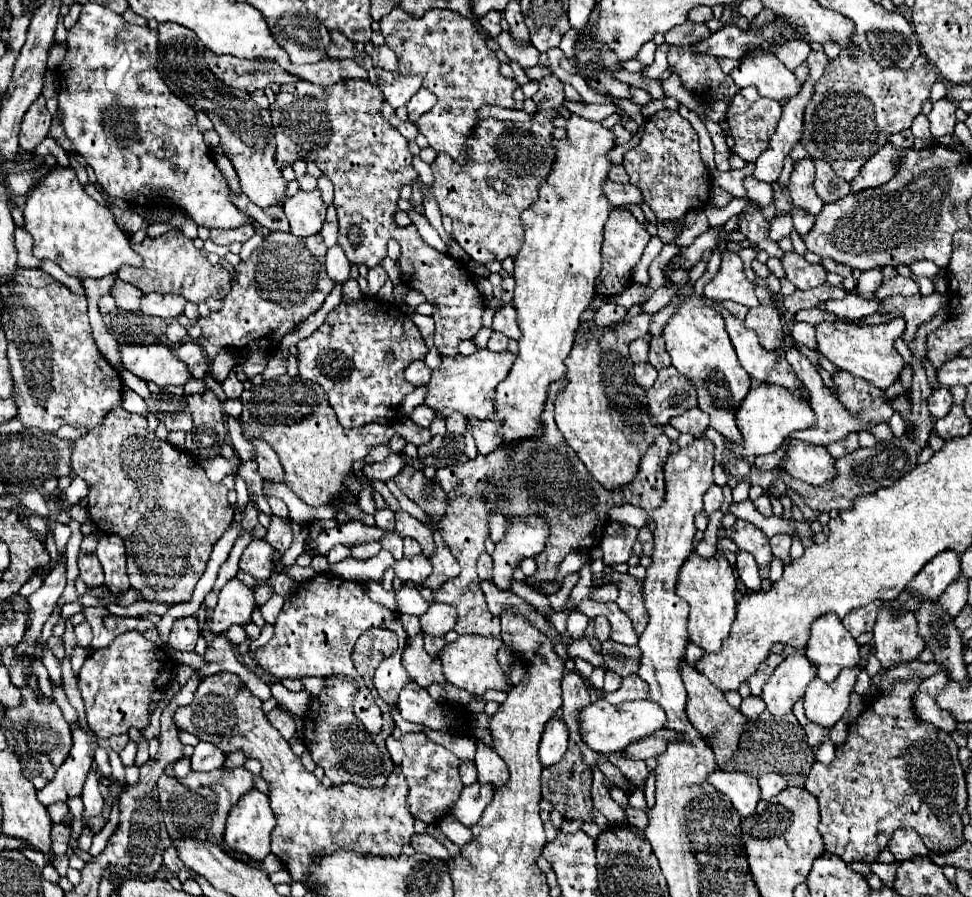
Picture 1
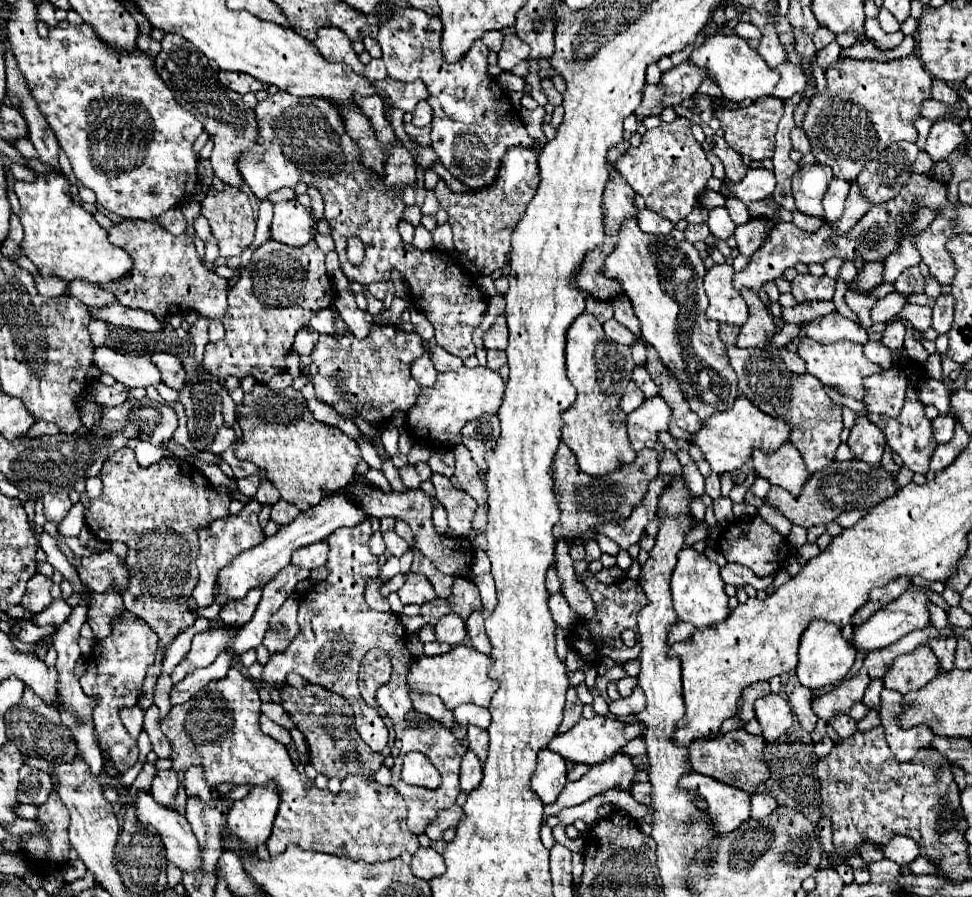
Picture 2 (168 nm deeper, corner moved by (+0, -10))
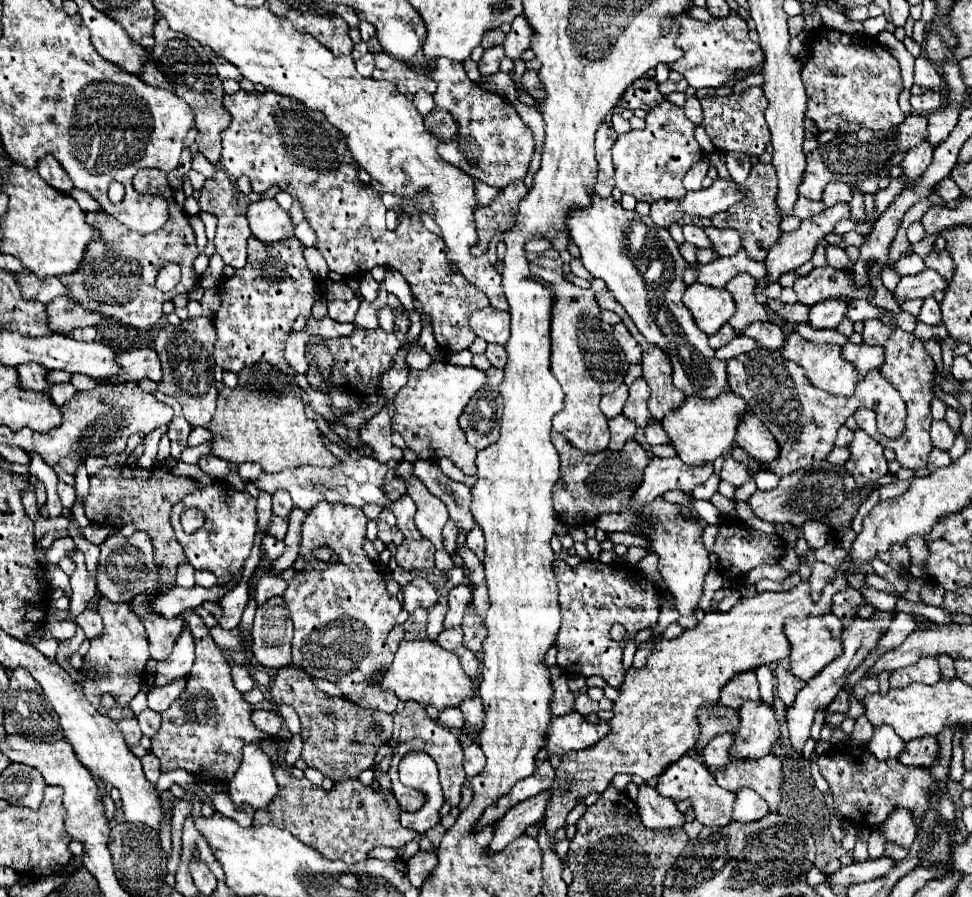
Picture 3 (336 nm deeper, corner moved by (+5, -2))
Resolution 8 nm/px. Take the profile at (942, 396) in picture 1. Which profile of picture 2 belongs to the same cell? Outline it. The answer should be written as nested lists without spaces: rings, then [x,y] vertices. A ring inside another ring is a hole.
[[[939,416],[933,420],[933,436],[937,444],[947,444],[953,440],[953,430],[955,430],[955,420],[953,416]]]

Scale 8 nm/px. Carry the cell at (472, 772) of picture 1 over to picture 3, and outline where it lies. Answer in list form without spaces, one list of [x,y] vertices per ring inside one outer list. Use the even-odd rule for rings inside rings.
[[[464,732],[460,734],[460,742],[464,748],[464,770],[466,776],[472,778],[476,774],[480,774],[480,770],[484,768],[484,752],[480,750],[480,746],[468,738],[464,738]]]

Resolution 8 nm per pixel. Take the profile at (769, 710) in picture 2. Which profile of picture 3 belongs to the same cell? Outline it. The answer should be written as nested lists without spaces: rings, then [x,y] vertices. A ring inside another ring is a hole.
[[[748,700],[740,710],[740,730],[734,734],[730,754],[738,758],[760,758],[768,754],[780,736],[776,708],[764,700]]]

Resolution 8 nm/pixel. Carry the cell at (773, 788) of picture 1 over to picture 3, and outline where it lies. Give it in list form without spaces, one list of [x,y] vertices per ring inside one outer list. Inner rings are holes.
[[[742,788],[736,792],[736,804],[734,804],[734,820],[738,822],[752,822],[760,820],[768,814],[768,804],[760,794],[756,794],[752,788]]]

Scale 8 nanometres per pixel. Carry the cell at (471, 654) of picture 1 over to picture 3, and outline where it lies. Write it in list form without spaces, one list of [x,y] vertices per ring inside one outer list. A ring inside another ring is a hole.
[[[428,638],[400,642],[394,662],[382,678],[382,686],[386,690],[392,690],[404,702],[416,700],[424,706],[432,704],[438,710],[460,706],[466,698],[472,698],[476,694],[476,680],[464,672],[460,658]]]

